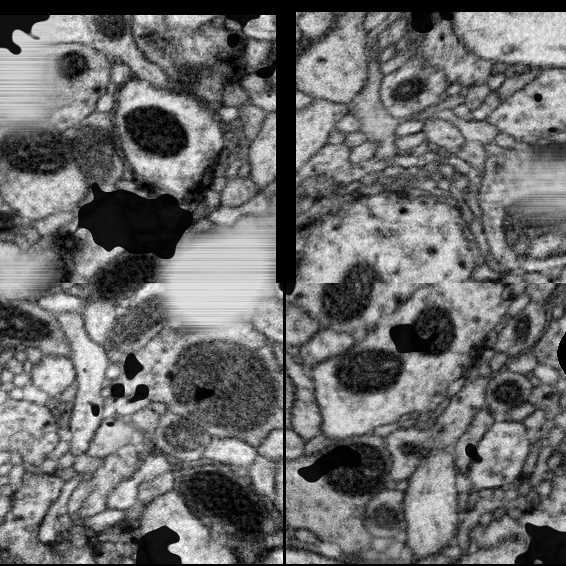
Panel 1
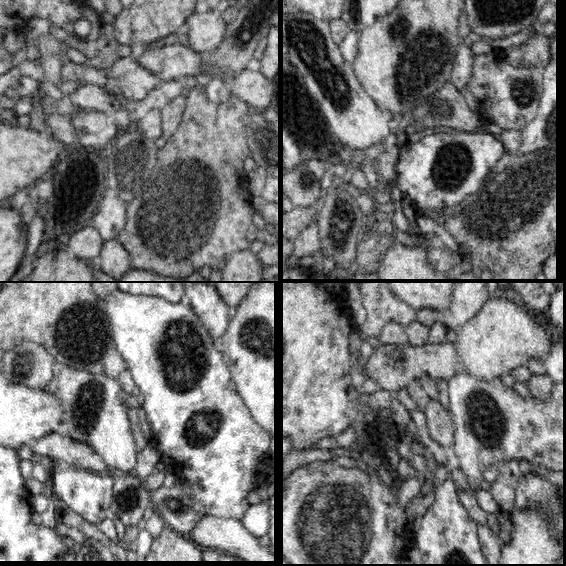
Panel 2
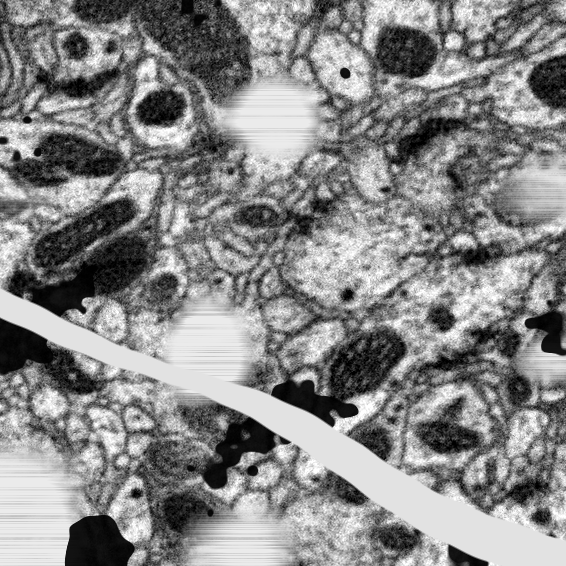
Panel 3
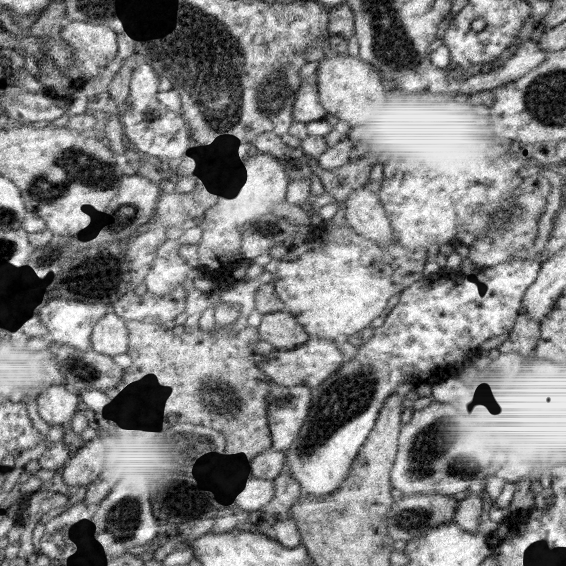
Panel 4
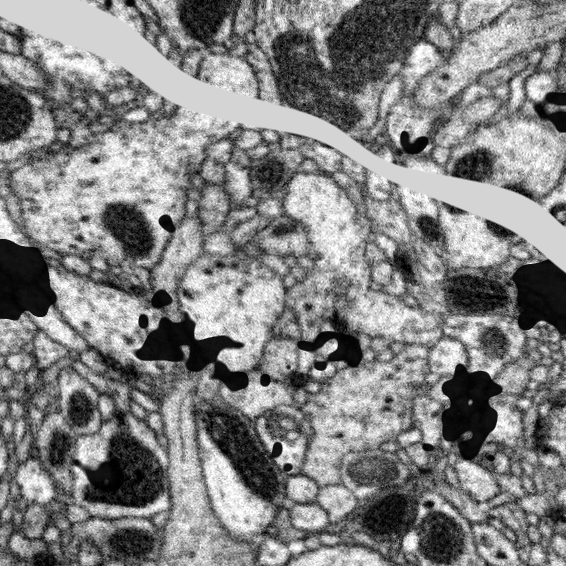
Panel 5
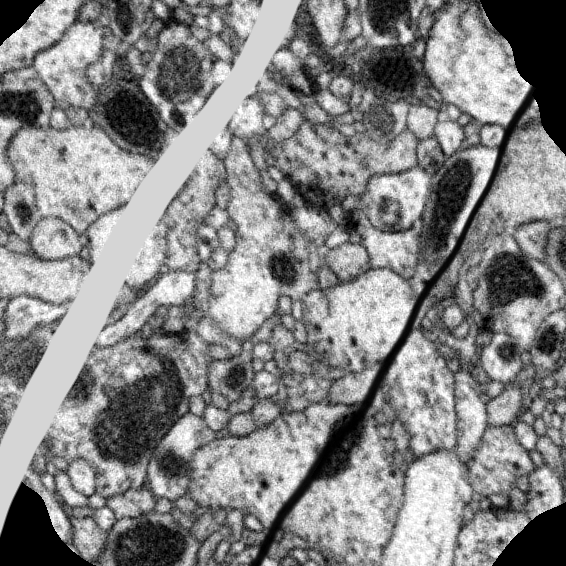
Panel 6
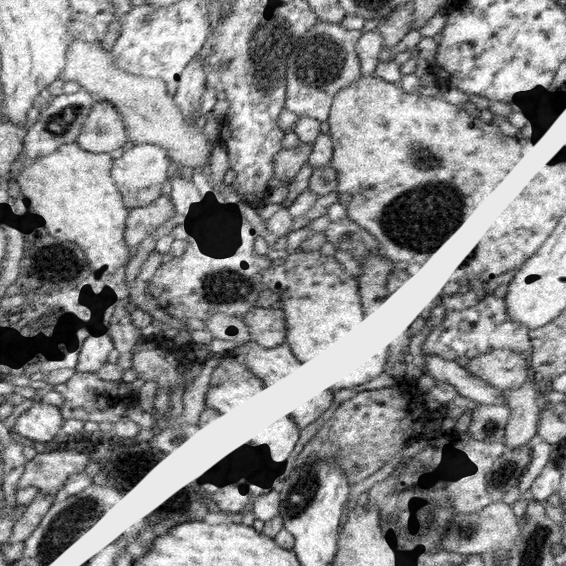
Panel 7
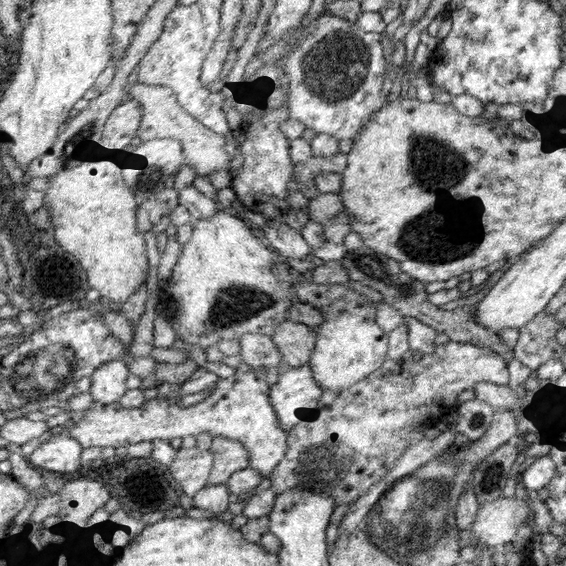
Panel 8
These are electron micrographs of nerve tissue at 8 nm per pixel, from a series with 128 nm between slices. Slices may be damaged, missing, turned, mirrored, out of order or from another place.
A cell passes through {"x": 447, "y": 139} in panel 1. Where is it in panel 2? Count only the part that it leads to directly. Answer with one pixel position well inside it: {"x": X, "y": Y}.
{"x": 439, "y": 425}

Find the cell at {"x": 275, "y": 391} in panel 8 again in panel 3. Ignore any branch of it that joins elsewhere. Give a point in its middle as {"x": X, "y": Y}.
{"x": 312, "y": 347}

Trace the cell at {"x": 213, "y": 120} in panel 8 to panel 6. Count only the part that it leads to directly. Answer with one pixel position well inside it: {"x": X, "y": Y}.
{"x": 25, "y": 315}

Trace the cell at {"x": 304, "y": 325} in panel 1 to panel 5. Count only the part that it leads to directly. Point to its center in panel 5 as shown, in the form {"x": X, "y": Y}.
{"x": 278, "y": 360}

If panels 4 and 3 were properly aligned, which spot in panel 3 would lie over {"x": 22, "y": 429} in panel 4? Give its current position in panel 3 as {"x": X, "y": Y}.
{"x": 19, "y": 437}

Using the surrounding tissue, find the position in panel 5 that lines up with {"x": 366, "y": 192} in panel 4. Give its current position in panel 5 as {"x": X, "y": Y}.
{"x": 190, "y": 200}

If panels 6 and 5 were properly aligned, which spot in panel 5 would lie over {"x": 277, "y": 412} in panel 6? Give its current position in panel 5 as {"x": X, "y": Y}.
{"x": 210, "y": 192}

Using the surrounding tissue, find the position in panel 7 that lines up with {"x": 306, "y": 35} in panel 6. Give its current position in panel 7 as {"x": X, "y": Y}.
{"x": 62, "y": 435}

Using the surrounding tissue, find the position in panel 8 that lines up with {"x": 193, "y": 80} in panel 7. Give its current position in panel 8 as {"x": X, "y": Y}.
{"x": 205, "y": 83}

